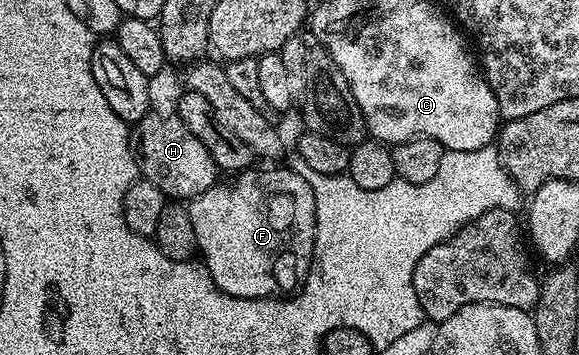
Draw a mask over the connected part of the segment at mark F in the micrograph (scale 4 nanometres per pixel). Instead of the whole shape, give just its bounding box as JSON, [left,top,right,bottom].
[187,168,315,298]

